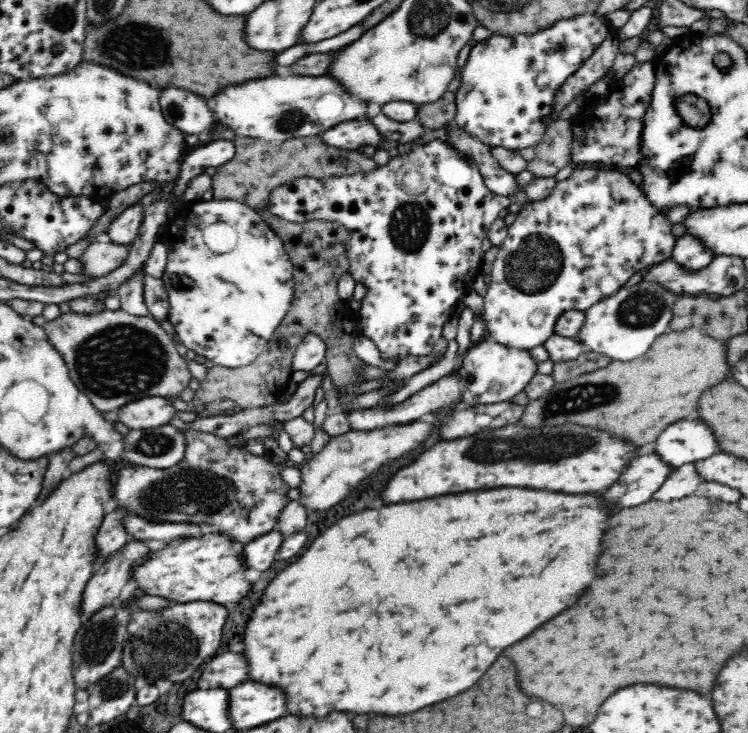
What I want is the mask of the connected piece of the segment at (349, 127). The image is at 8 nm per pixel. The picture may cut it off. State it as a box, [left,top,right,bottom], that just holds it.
[320,118,388,151]

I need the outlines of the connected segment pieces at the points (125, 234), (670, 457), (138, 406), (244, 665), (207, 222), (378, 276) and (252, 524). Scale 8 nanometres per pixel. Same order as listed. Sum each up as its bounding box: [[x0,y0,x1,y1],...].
[[107,200,144,244],[655,418,718,469],[118,396,186,430],[198,652,248,688],[159,199,294,368],[268,139,510,365],[114,429,292,543]]

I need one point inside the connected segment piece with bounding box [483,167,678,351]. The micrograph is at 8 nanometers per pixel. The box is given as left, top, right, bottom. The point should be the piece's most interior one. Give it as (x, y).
(581, 244)

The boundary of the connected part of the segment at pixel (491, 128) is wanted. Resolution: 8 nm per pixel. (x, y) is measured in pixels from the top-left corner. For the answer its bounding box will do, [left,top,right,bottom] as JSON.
[454,14,613,150]

